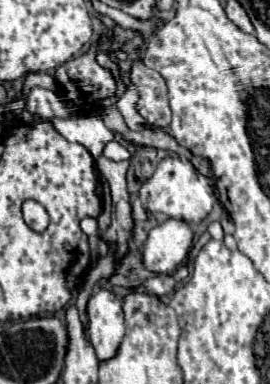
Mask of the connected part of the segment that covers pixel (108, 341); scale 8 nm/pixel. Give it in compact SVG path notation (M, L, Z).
M106 289L94 293L88 303L88 319L88 339L96 351L96 359L108 361L118 351L126 331L122 301Z

